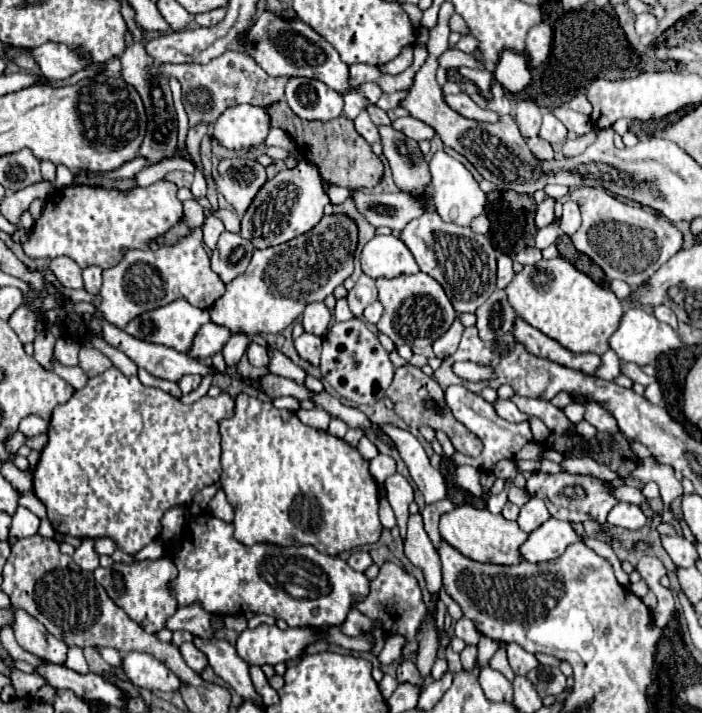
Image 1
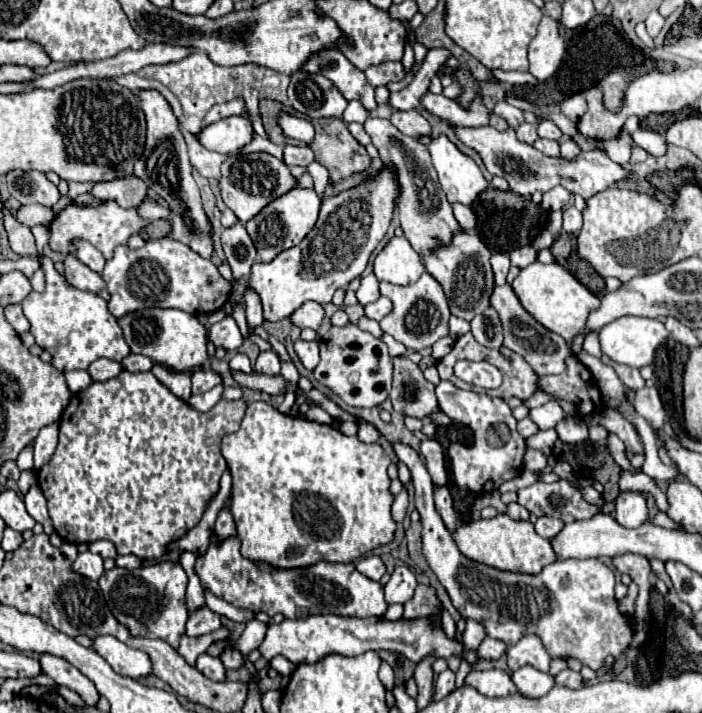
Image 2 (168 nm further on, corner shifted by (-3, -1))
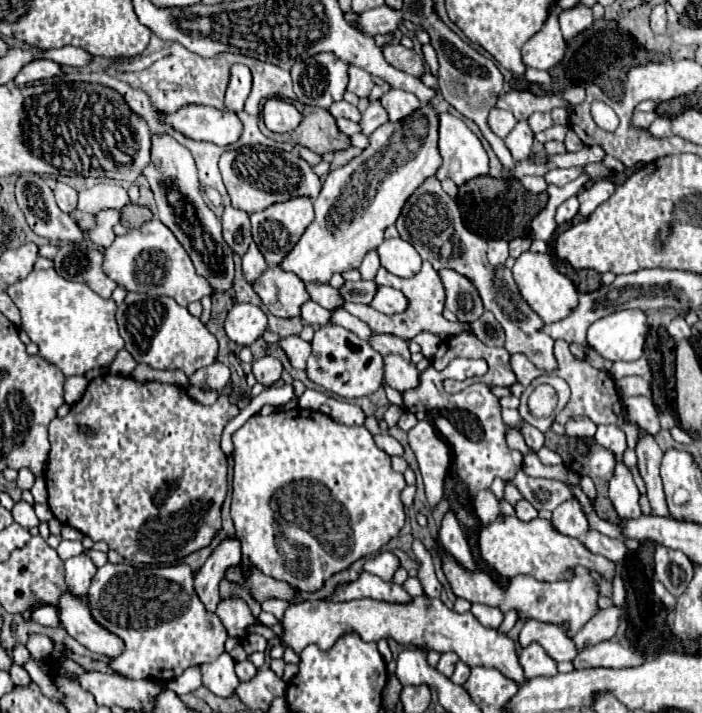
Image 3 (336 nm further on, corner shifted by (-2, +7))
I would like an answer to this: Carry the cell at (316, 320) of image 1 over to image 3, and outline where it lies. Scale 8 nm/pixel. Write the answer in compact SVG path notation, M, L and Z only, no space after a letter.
M278 266L268 268L262 278L256 280L254 290L268 310L278 318L298 318L302 304L310 300L304 282L294 274L280 270Z

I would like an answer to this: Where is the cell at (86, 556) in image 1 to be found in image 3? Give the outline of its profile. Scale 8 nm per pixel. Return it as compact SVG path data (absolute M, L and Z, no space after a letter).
M86 552L66 560L66 584L72 588L74 594L86 594L90 588L90 580L96 572L94 562Z

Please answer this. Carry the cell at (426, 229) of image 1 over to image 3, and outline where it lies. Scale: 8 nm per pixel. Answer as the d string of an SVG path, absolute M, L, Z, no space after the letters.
M448 268L440 270L438 274L446 288L446 308L454 312L458 320L464 324L478 320L484 312L484 306L482 306L480 294L474 288L474 284L466 276L454 270L448 270Z

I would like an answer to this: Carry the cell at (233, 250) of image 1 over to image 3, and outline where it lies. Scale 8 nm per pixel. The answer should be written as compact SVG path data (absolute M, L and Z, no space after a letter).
M230 204L224 206L222 214L222 234L226 244L234 250L234 254L244 256L248 246L252 244L252 234L250 234L250 220L248 214L242 210L232 208Z

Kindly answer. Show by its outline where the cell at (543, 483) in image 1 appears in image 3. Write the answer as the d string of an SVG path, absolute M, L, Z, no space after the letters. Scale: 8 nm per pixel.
M522 470L516 474L512 484L536 510L554 510L556 506L570 500L572 496L572 492L562 482L532 478L532 476L526 476Z

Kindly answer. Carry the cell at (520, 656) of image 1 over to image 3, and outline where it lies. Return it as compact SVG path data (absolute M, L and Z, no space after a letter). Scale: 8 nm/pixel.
M528 620L524 624L524 628L520 630L520 636L518 636L518 644L522 648L530 646L532 642L538 642L546 654L550 658L554 658L556 662L562 662L562 660L572 660L576 656L576 650L574 650L574 642L572 638L566 634L566 628L564 626L554 626L554 624L544 624L544 622L538 622L538 620Z

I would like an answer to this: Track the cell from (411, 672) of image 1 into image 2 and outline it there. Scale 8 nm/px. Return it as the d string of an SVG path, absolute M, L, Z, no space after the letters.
M313 614L299 620L283 620L281 624L271 624L267 630L267 636L263 644L259 646L263 658L271 660L275 656L285 656L293 664L315 664L323 660L329 654L341 654L341 656L357 656L367 650L389 650L397 652L411 662L421 662L427 656L433 658L445 658L457 656L459 660L469 662L471 666L477 666L481 658L477 656L477 650L467 648L459 638L449 638L445 634L443 624L435 624L431 616L407 620L387 620L383 616L369 616L369 618L345 618L337 614Z

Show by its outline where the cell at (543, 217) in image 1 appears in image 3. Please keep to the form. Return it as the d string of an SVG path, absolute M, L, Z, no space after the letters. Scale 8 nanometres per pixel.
M552 168L550 172L546 172L544 180L546 180L546 184L554 184L554 186L562 188L568 182L576 180L582 172L584 172L584 168Z

